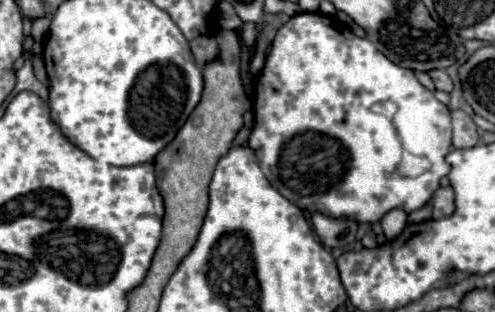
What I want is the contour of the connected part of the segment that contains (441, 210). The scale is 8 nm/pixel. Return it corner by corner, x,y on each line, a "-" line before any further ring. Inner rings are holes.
451,186
447,188
439,188
433,194
433,218
445,218
451,216
451,212
455,212
455,192

